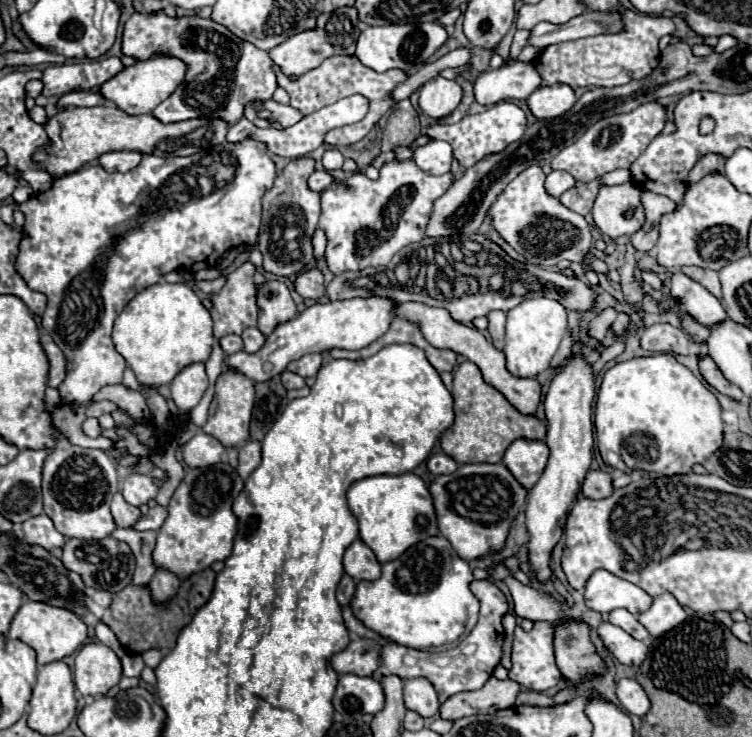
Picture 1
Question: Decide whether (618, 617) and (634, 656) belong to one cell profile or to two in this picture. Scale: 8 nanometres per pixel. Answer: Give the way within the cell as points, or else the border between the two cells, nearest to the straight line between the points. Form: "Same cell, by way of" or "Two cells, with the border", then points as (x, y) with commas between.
Two cells, with the border (605, 620), (622, 628), (633, 638), (647, 642)

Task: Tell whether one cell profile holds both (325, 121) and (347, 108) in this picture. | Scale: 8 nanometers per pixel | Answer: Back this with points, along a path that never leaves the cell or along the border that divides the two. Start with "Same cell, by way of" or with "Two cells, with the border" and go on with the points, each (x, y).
Same cell, by way of (334, 119)

